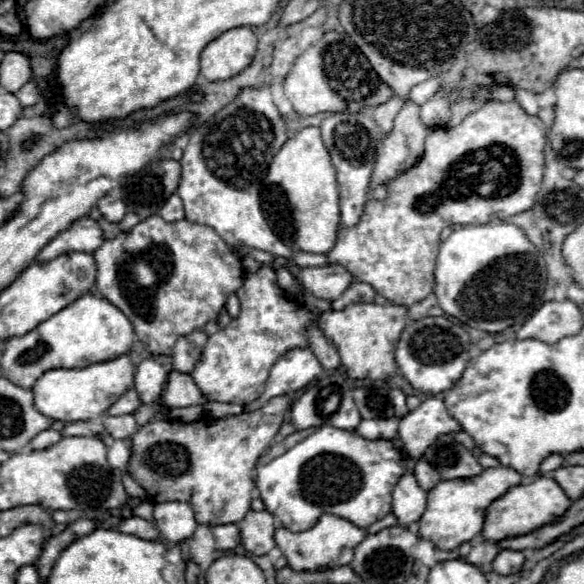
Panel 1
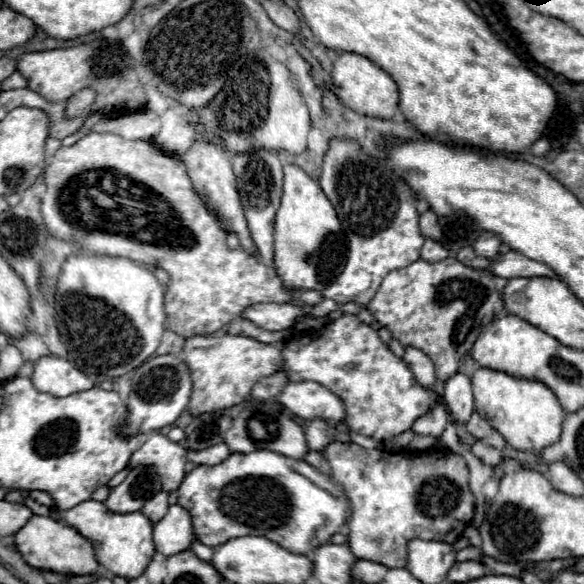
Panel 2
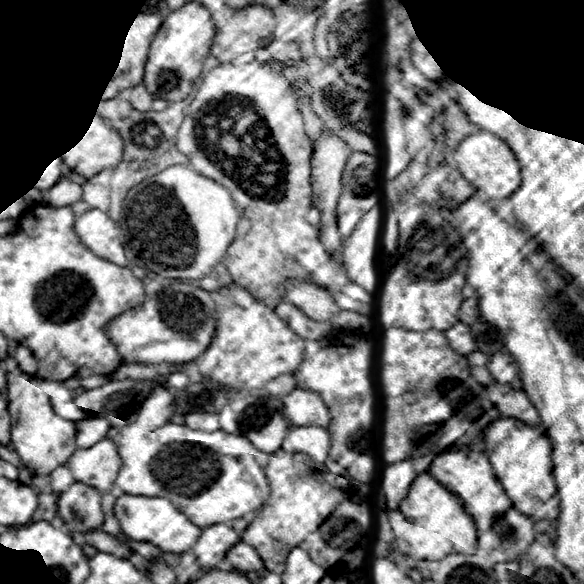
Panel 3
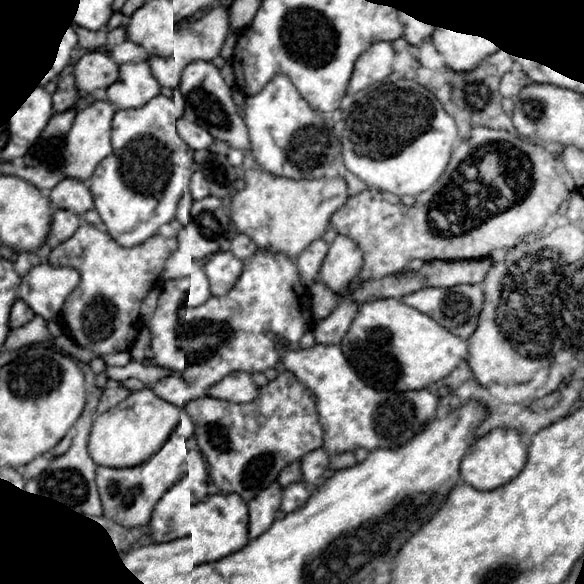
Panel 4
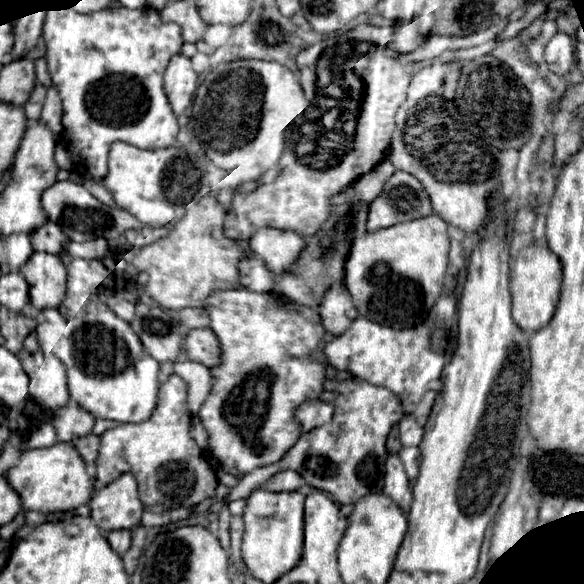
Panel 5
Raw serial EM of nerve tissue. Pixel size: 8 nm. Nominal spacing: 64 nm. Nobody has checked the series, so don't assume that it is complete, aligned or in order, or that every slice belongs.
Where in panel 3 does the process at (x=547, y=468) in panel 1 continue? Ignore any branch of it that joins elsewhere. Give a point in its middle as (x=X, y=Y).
(x=27, y=363)

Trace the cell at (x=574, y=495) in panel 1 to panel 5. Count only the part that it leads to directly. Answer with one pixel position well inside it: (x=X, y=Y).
(x=15, y=81)

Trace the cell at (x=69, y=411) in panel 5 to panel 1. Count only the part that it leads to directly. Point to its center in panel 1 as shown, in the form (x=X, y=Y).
(x=258, y=530)

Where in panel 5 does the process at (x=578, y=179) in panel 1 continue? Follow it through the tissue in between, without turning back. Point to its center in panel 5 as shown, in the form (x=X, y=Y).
(x=286, y=0)

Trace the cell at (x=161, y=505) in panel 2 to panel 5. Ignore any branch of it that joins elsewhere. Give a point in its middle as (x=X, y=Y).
(x=49, y=239)

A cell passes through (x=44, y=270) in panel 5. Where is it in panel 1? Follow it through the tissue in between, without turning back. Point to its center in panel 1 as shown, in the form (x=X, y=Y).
(x=409, y=502)

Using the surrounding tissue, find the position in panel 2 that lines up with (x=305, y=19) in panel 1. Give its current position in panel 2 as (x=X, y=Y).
(x=287, y=35)

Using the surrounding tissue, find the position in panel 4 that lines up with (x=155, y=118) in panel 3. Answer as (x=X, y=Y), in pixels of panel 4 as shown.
(x=495, y=102)

